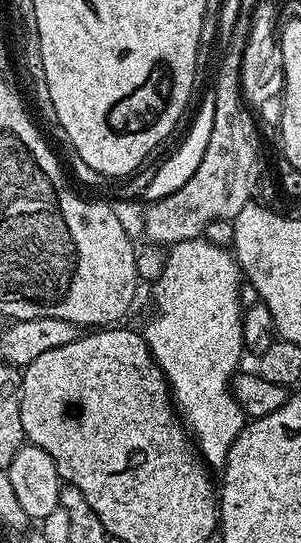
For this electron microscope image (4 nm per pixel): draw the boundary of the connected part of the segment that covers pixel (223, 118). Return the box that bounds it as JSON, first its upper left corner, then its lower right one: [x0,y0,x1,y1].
[143,35,259,247]

